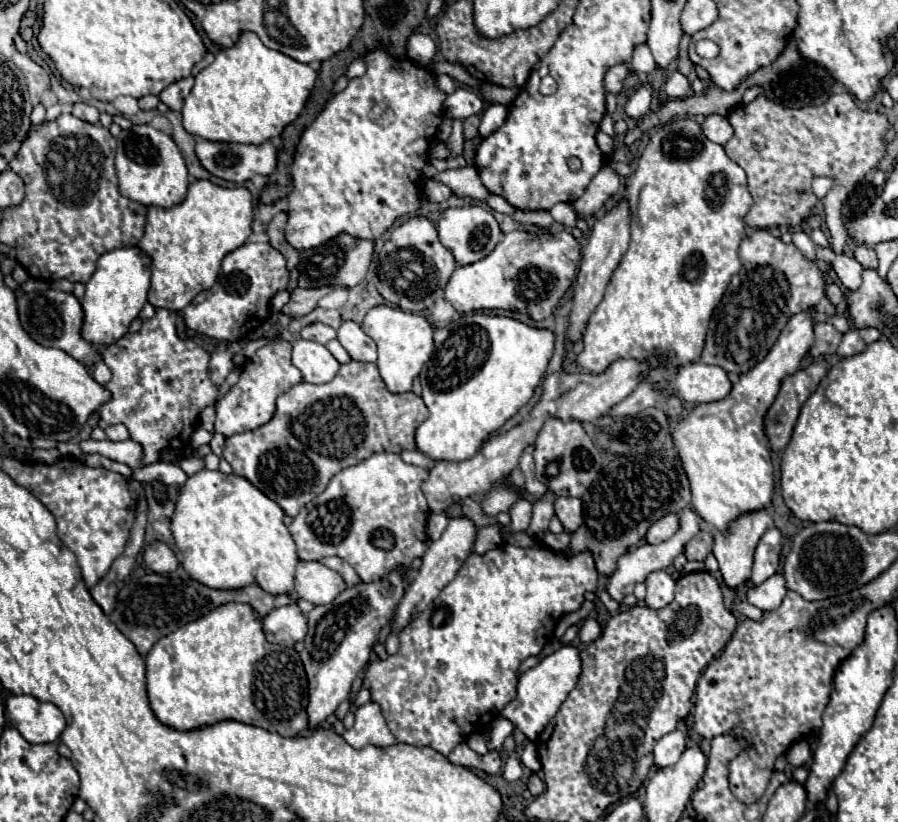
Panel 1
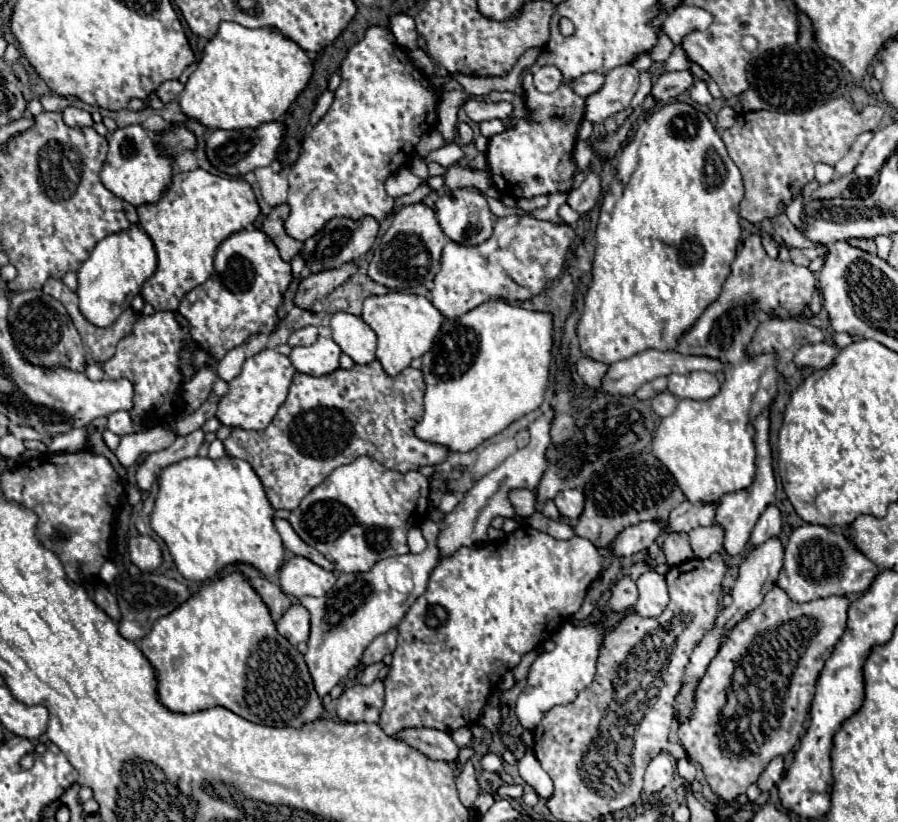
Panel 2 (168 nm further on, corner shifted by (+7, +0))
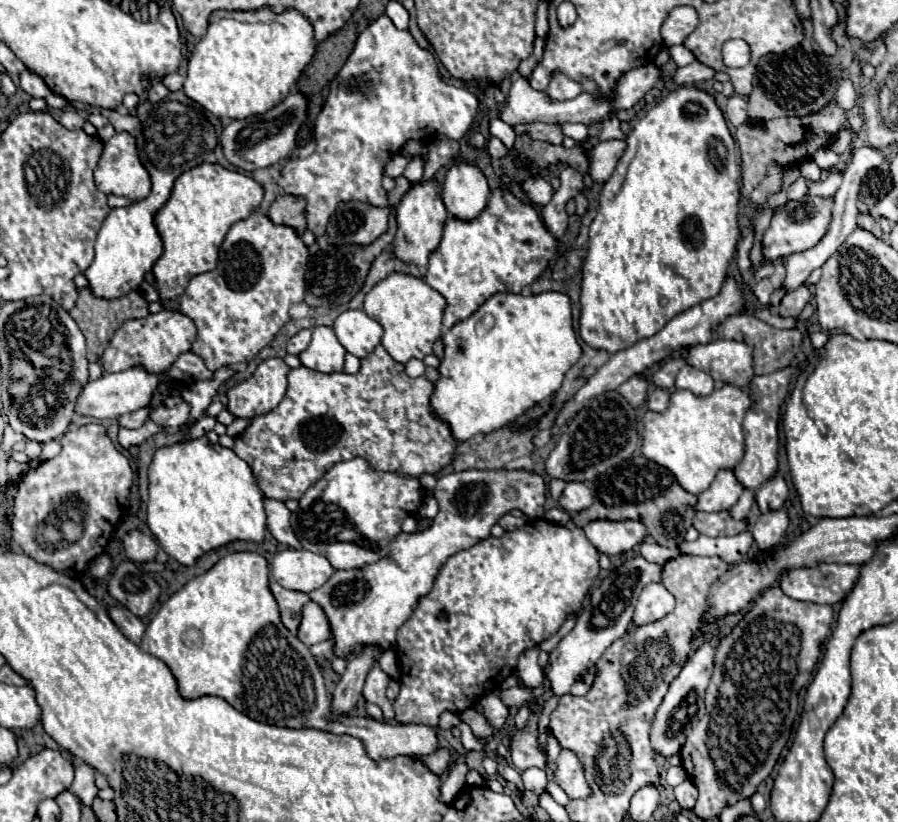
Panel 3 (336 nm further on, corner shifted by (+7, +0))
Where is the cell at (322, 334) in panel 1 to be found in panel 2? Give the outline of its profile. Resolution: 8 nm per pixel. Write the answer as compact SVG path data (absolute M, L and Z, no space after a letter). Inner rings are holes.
M303 327L303 329L295 331L289 337L289 347L305 347L305 345L311 345L317 339L317 335L319 335L317 327Z

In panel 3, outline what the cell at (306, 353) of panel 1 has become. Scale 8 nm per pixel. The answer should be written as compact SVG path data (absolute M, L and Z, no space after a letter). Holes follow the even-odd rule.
M315 327L309 347L299 355L301 365L319 373L343 371L345 347L337 341L331 327Z

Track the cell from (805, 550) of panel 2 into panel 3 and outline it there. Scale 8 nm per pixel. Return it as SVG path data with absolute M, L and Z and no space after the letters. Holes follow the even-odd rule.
M819 563L815 567L793 567L781 573L779 587L797 601L841 603L859 579L859 565Z

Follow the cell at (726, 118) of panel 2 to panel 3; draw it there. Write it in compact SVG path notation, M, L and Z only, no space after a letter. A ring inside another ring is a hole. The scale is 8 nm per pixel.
M731 95L729 101L727 101L727 107L725 107L725 117L735 127L747 123L749 115L747 115L747 101L745 101L745 97Z

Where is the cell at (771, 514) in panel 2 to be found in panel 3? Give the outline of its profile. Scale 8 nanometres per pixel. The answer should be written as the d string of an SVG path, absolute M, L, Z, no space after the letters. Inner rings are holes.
M775 475L771 481L767 481L757 493L757 505L759 505L761 513L779 511L787 499L787 493L789 491L787 491L787 485L781 475Z

